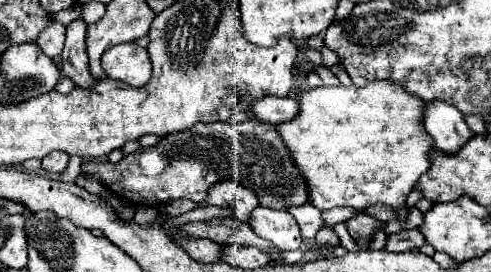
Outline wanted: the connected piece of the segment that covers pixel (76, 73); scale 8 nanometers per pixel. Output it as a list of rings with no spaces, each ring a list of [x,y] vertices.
[[[73,21],[67,27],[67,41],[61,53],[61,75],[71,79],[79,89],[91,89],[97,83],[89,71],[85,33],[87,25],[83,21]]]

